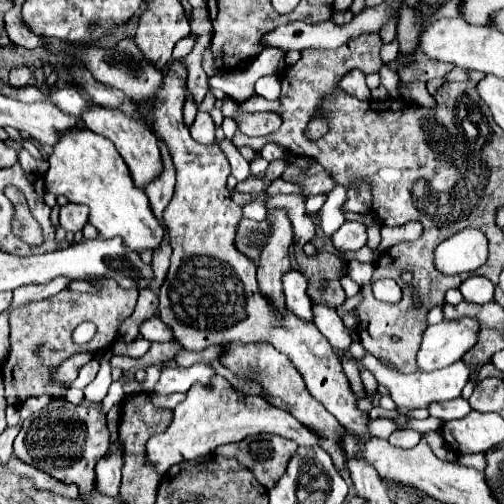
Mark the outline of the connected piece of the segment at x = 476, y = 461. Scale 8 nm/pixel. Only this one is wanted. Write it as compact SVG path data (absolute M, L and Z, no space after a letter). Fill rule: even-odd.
M477 453L477 455L461 455L459 457L459 463L461 465L469 465L477 471L483 471L485 469L485 455L483 453Z

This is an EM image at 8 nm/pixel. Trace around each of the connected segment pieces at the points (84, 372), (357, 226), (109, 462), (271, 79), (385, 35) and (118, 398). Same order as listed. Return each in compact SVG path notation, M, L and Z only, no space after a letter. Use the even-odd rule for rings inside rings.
M93 359L91 363L87 363L87 365L83 365L83 367L81 367L79 377L71 383L71 387L75 389L85 389L85 387L95 379L97 371L99 371L99 361L97 361L97 359Z
M347 221L333 235L333 245L341 251L359 251L367 245L367 229L359 221Z
M119 439L113 441L109 455L105 455L97 463L97 491L103 495L111 495L119 499L119 485L121 485L121 467L123 467L123 455L119 449Z
M277 75L261 77L261 79L255 83L255 91L257 91L257 95L261 95L261 97L265 97L265 99L269 99L269 101L279 99L279 91L281 91L279 77L277 77Z
M395 19L390 20L388 23L385 23L385 27L381 27L381 31L379 31L379 37L383 39L383 43L389 43L389 41L395 41L395 37L397 37Z
M116 382L116 385L110 386L106 399L103 399L101 402L101 411L107 414L114 405L121 403L124 398L125 394L122 388L122 383Z

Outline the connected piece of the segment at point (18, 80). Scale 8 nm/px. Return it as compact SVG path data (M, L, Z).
M15 67L9 73L9 83L13 87L23 87L31 77L33 77L33 71L29 67Z

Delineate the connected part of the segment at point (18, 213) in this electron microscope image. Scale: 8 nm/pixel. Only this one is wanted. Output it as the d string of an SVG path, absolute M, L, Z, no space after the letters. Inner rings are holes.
M13 185L5 187L5 195L7 195L7 197L13 201L13 205L15 205L13 227L15 227L17 237L23 239L23 241L29 243L29 245L41 245L41 243L43 243L43 233L41 233L39 223L35 221L35 217L33 217L31 211L29 211L29 205L27 205L27 201L25 201L25 195L23 195L17 187L13 187Z

